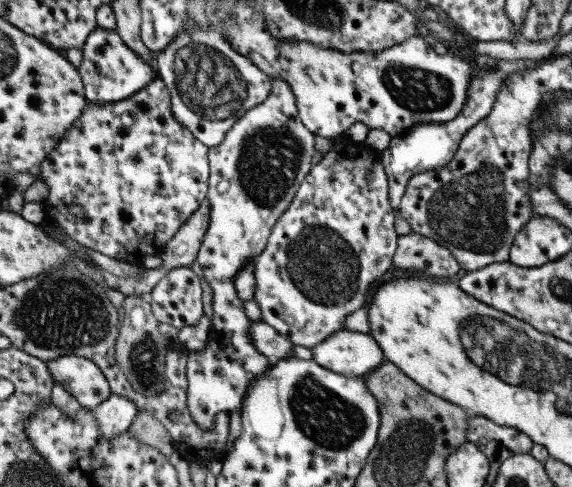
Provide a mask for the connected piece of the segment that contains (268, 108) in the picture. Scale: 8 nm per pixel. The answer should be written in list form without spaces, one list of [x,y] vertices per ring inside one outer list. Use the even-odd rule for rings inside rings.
[[[275,77],[271,82],[269,96],[261,104],[252,106],[243,116],[239,116],[233,122],[233,126],[225,132],[223,140],[218,145],[208,147],[208,188],[205,200],[209,203],[209,220],[195,261],[201,266],[202,279],[211,288],[212,315],[207,346],[201,352],[187,351],[185,368],[186,410],[198,430],[211,431],[215,421],[214,415],[218,412],[240,413],[241,400],[249,382],[257,375],[267,373],[274,362],[259,354],[253,342],[247,338],[247,327],[251,320],[245,316],[243,301],[235,294],[233,277],[237,274],[237,270],[241,270],[251,258],[254,259],[263,250],[272,226],[285,212],[301,180],[309,173],[311,156],[316,152],[313,137],[314,134],[300,121],[295,107],[295,97],[287,81]],[[221,180],[227,182],[227,188],[223,192],[217,192],[217,184]]]

